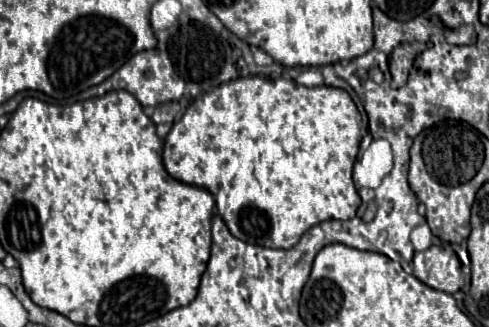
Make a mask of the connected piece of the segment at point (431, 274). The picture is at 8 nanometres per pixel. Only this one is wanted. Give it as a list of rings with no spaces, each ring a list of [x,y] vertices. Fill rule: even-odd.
[[[432,245],[426,251],[414,253],[414,275],[432,289],[456,293],[465,285],[464,273],[470,268],[462,265],[451,245]]]

